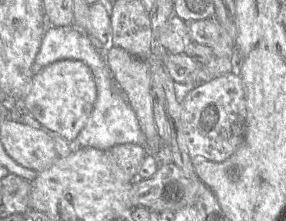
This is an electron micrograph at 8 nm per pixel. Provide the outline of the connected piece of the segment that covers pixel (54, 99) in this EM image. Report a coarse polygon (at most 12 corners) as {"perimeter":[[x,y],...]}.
{"perimeter":[[55,61],[32,77],[23,106],[73,142],[97,99],[90,68]]}

